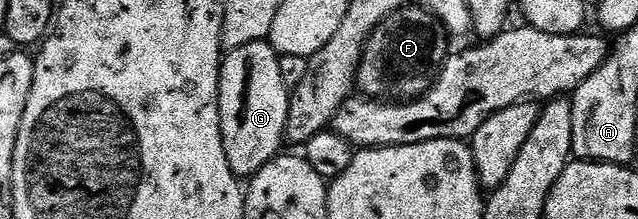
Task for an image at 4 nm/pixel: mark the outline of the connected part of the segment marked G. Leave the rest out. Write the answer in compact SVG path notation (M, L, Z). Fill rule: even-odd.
M266 40L250 42L248 46L240 46L240 50L226 52L222 61L222 73L218 79L218 113L220 114L220 130L224 142L224 154L228 158L228 166L232 166L234 175L239 178L255 176L259 170L283 151L286 127L289 122L289 104L291 89L284 86L284 78L280 78L279 54Z

